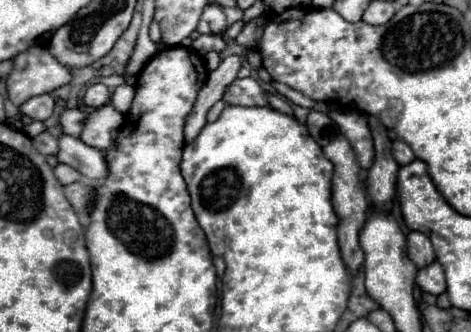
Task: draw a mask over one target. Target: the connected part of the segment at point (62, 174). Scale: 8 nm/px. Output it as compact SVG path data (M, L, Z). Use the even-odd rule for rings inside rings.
M58 164L58 166L54 168L54 174L56 174L56 178L58 178L58 182L60 182L62 186L68 186L68 184L78 182L78 180L82 178L78 170L74 170L74 168L70 168L70 166L64 166L64 164Z

